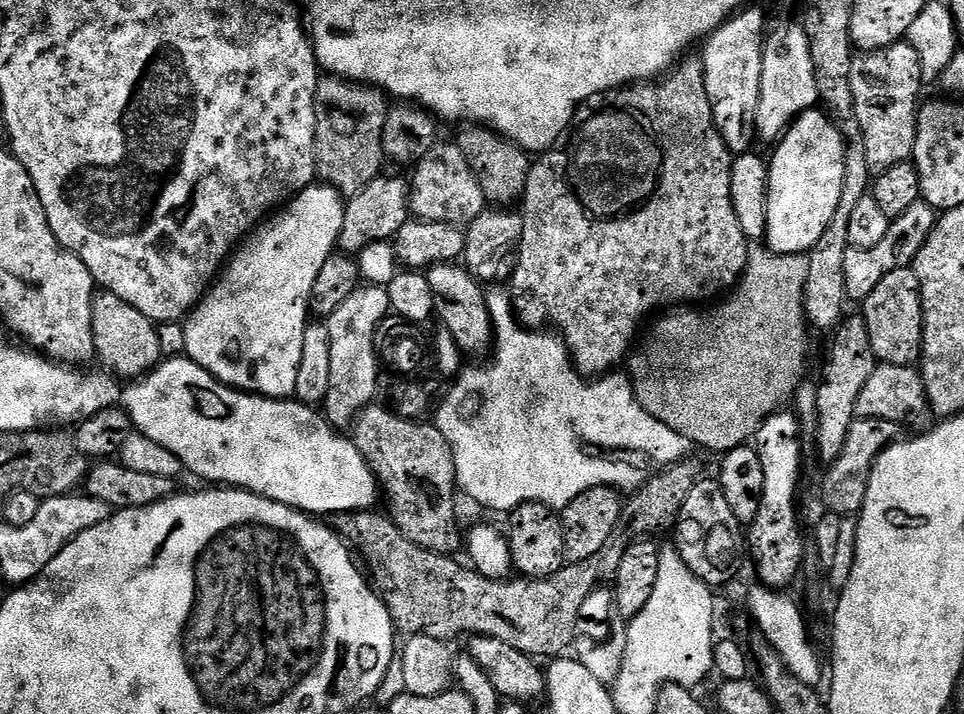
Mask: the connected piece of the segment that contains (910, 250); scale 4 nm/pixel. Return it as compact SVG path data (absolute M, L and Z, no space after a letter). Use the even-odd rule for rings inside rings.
M921 198L916 204L910 206L904 214L891 221L886 236L878 246L873 246L870 249L858 249L849 246L846 250L848 300L863 302L872 293L874 286L878 286L878 282L882 282L882 278L886 278L886 274L890 274L890 270L909 267L915 261L917 252L922 250L922 246L926 246L926 238L930 238L937 219L936 209L931 208Z

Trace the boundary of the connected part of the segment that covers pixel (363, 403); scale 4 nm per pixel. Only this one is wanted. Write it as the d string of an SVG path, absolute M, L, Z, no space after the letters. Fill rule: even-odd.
M361 286L326 318L330 330L330 390L324 399L322 412L337 430L344 430L347 424L349 427L360 411L377 399L382 384L382 364L376 354L376 332L381 322L389 319L391 312L387 287Z

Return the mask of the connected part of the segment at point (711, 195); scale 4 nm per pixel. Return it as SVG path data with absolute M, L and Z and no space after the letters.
M681 59L675 71L655 82L637 82L588 101L586 108L589 112L585 111L574 124L576 140L543 153L533 163L524 187L522 238L520 250L516 253L516 270L510 277L512 306L517 320L524 327L544 330L551 326L555 329L568 347L577 372L585 378L596 378L619 369L616 367L619 364L621 367L633 351L640 323L651 312L659 313L677 306L692 306L695 305L692 304L695 300L715 301L739 284L748 265L750 241L742 234L742 226L738 226L738 214L734 214L734 202L730 198L730 170L734 153L728 149L726 142L722 142L722 134L718 134L718 126L714 122L714 110L704 85L703 59L688 59Z

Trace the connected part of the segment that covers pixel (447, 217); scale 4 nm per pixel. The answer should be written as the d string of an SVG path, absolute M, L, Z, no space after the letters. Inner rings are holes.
M438 142L414 165L413 176L410 176L408 206L411 215L418 220L442 222L467 226L478 214L486 210L484 191L466 162L466 154L454 142Z

